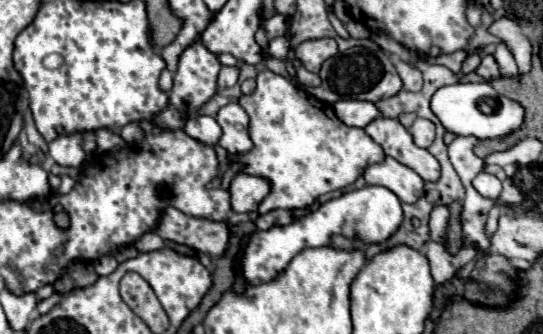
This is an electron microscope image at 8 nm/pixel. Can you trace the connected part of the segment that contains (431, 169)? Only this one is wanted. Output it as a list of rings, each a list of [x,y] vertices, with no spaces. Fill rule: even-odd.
[[[378,116],[364,128],[364,132],[384,148],[386,156],[392,156],[398,162],[410,166],[424,180],[430,182],[438,180],[440,176],[438,160],[428,150],[414,144],[412,134],[408,132],[408,128],[400,124],[400,120]]]

